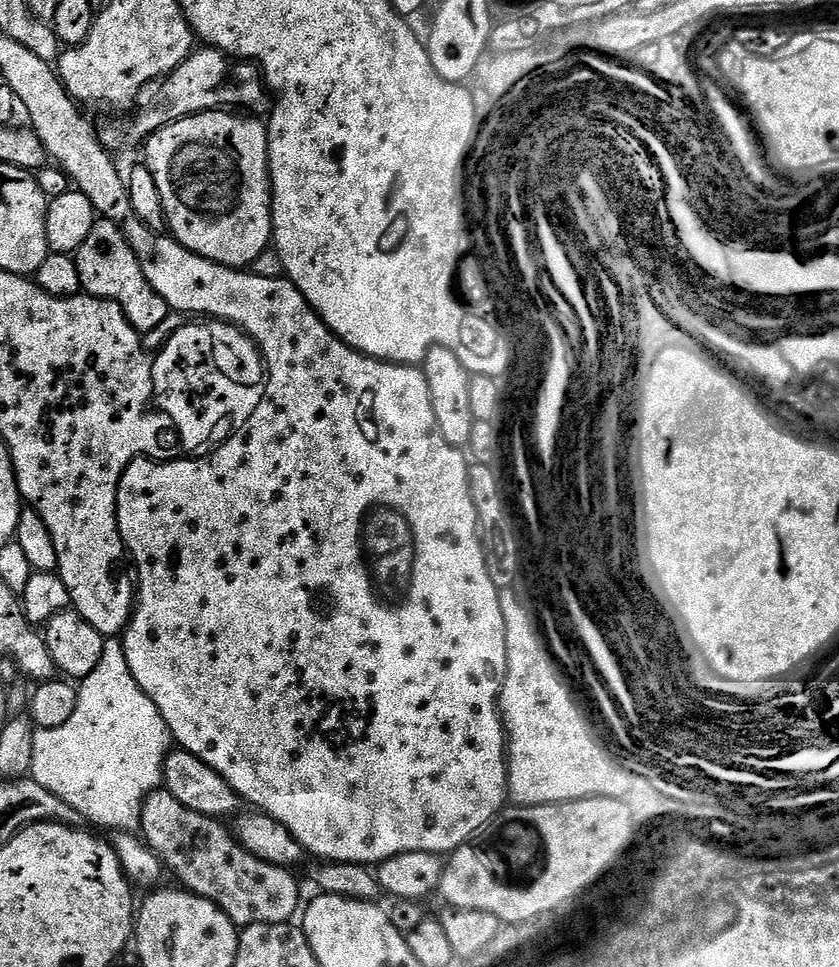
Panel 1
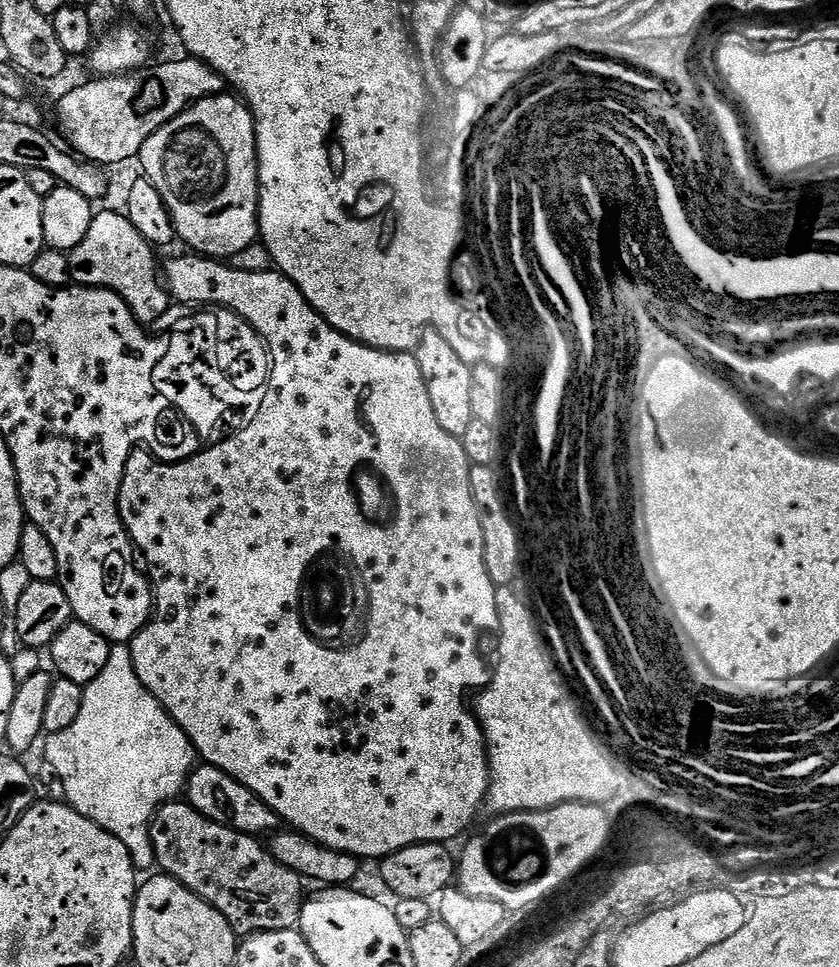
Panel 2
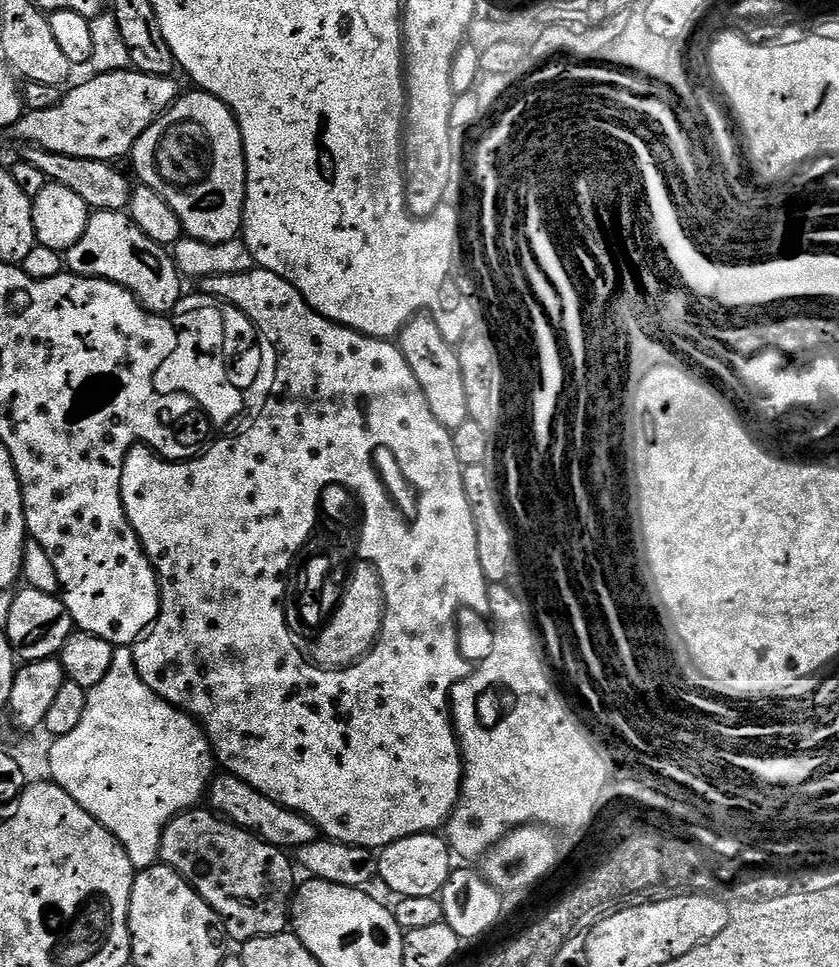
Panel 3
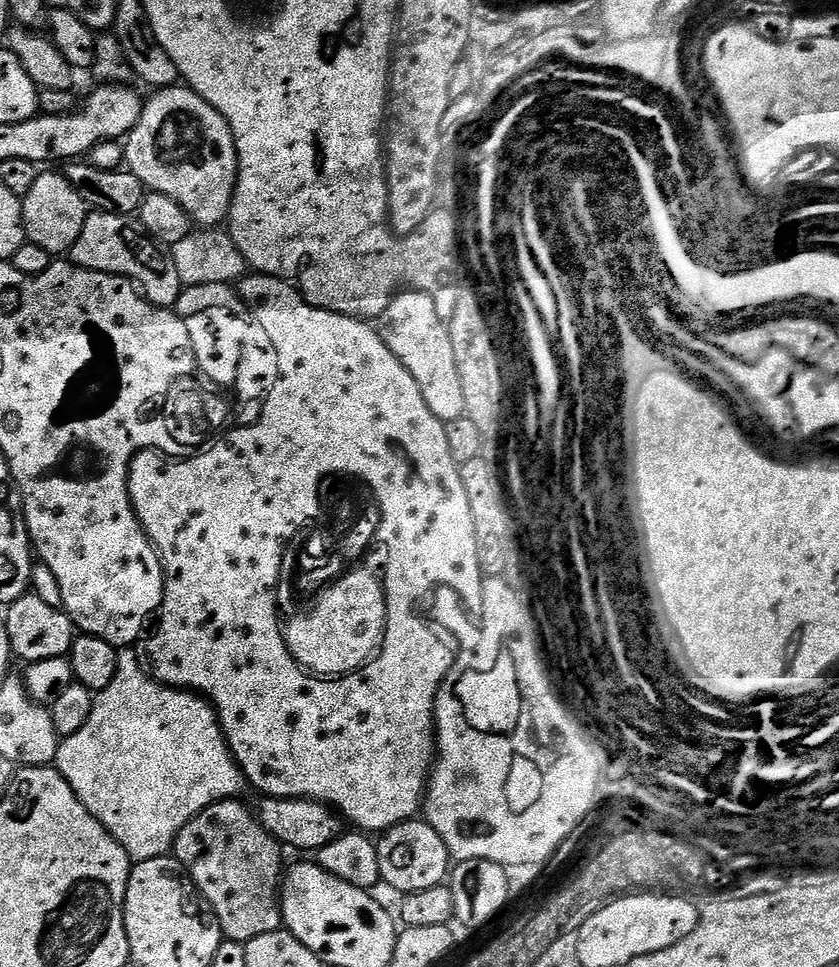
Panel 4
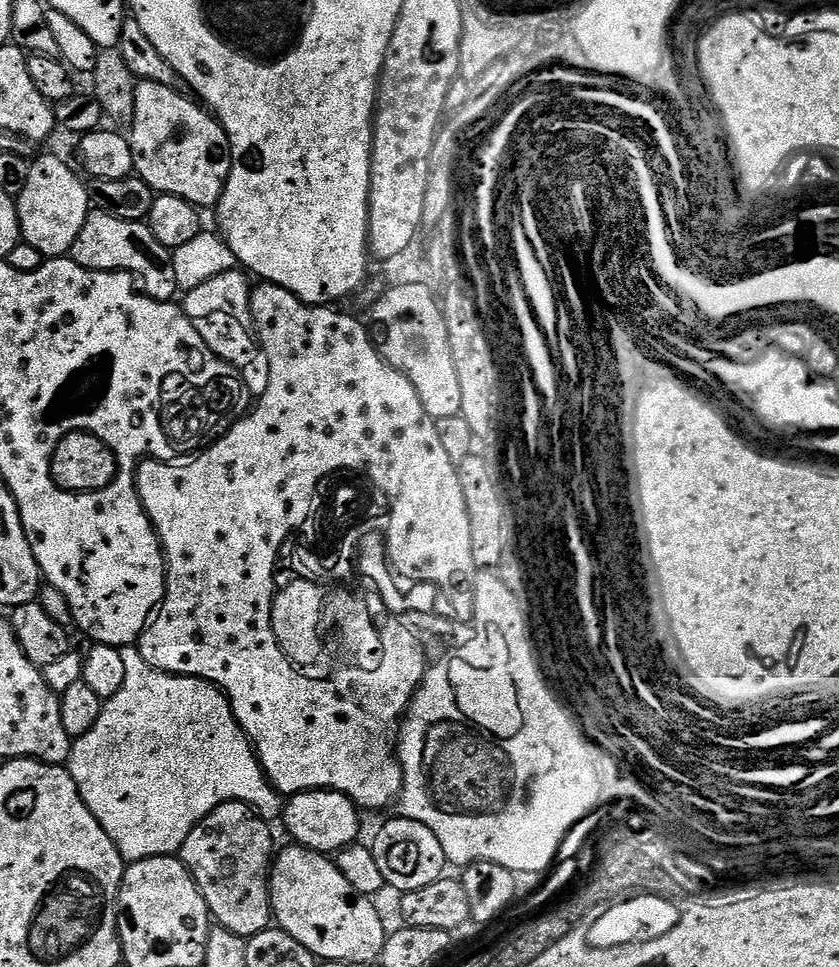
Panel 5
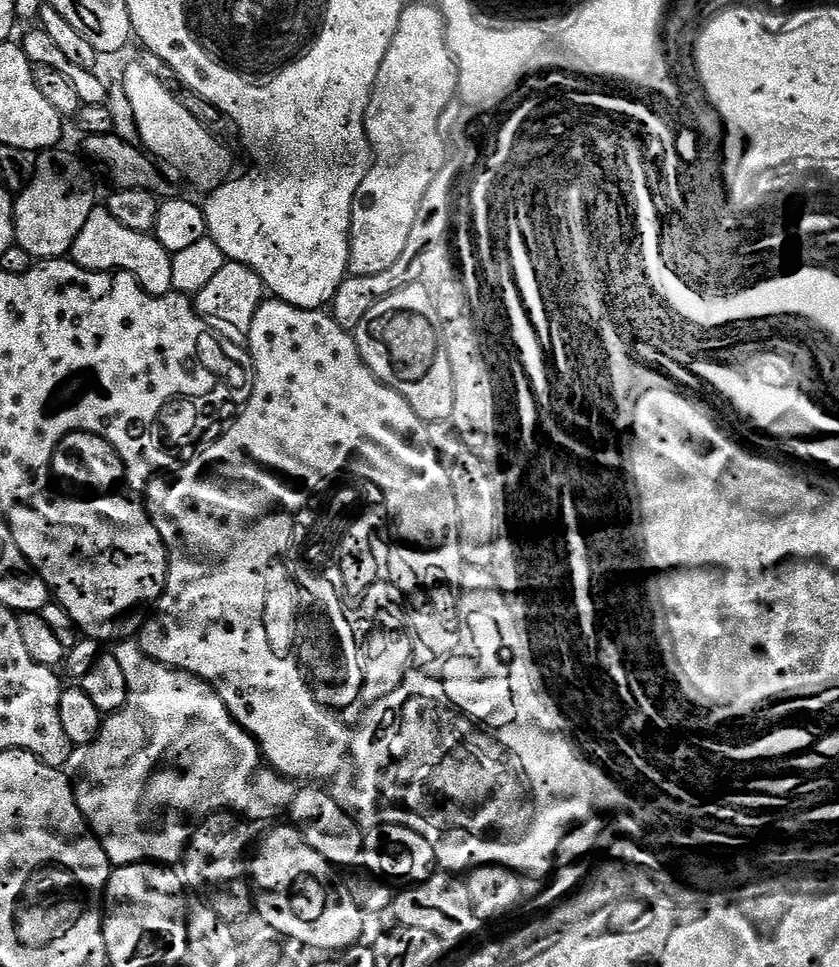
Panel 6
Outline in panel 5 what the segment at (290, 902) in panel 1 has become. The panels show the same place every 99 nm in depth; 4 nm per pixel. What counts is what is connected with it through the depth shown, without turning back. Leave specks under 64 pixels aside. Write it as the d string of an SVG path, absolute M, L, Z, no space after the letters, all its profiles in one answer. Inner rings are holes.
M235 800L226 802L206 814L206 818L202 818L202 822L198 822L198 826L194 826L190 834L186 834L186 842L182 842L180 847L178 858L186 866L186 870L190 870L202 898L206 898L211 919L235 936L257 936L262 930L273 927L272 895L268 893L274 859L272 828L273 825L262 819L255 808Z

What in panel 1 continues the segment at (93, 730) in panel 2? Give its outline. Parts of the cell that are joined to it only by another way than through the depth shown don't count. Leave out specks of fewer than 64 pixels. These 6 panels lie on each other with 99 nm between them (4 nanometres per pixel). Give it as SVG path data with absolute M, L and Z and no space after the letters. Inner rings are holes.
M105 639L98 666L85 680L79 681L76 693L78 706L74 706L74 714L63 726L35 729L31 779L78 810L81 821L88 823L89 820L107 830L136 832L144 800L161 787L164 779L164 759L174 748L172 732L158 706L154 706L142 686L134 682L134 674L130 674L130 666L126 662L123 639Z

